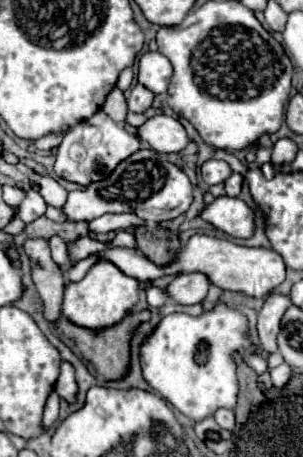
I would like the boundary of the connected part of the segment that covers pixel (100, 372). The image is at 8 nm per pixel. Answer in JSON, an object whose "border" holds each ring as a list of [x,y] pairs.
{"border":[[[144,309],[144,311],[138,311],[138,313],[128,313],[120,323],[112,325],[112,327],[106,327],[106,329],[86,329],[86,327],[80,327],[72,321],[68,321],[66,317],[60,317],[58,321],[54,321],[52,325],[52,331],[58,333],[58,337],[74,351],[74,355],[78,359],[82,359],[82,363],[88,367],[88,371],[98,379],[98,381],[110,381],[110,379],[120,379],[126,375],[126,369],[128,369],[128,351],[130,351],[130,339],[132,339],[132,333],[136,329],[138,323],[142,321],[148,321],[150,319],[150,311]]]}

